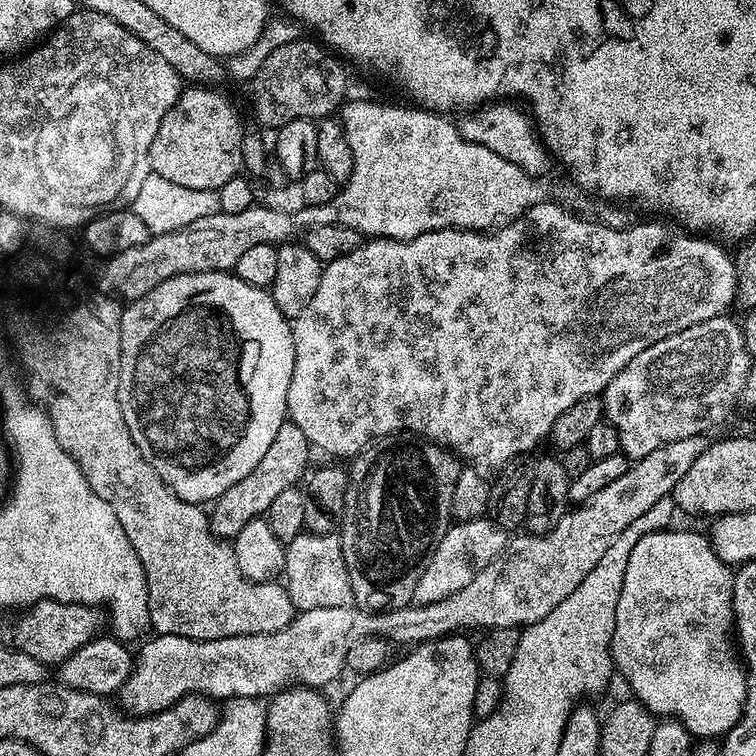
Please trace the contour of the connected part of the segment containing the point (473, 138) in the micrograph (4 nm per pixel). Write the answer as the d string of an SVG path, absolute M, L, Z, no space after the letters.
M489 102L467 114L461 115L458 127L462 138L470 142L478 142L486 146L486 150L494 150L494 154L502 154L514 166L518 166L531 176L547 177L548 171L554 168L552 153L544 147L539 135L534 131L533 121L523 107L515 108L512 102Z

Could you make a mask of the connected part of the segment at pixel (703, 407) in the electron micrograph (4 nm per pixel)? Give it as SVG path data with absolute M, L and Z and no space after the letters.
M721 314L710 318L706 322L698 322L694 326L690 326L686 330L682 330L678 334L670 334L670 338L662 338L662 342L654 342L654 346L646 346L646 350L642 350L642 354L630 361L619 374L605 386L602 393L602 403L604 406L603 419L612 424L614 430L617 431L620 439L619 451L625 454L629 461L635 462L642 459L646 454L650 454L652 450L666 446L667 443L676 442L682 438L690 438L701 434L711 433L711 428L716 428L728 415L732 412L732 407L737 406L740 399L740 391L743 388L744 378L748 373L748 369L754 363L753 357L748 355L746 346L743 345L743 334L741 325L736 320L731 320L731 315Z

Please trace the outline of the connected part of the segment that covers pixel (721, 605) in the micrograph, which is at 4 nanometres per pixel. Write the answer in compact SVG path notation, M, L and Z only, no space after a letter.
M665 530L663 532L651 532L646 534L638 542L638 546L634 546L634 550L630 550L630 562L626 562L626 578L622 582L622 590L620 597L616 603L616 617L614 618L614 634L612 635L612 662L617 673L624 675L624 680L628 683L628 688L633 697L639 700L653 716L657 718L675 718L680 721L682 726L686 726L688 733L694 738L723 738L728 735L728 732L740 720L740 715L744 713L744 703L746 702L746 694L748 693L748 677L746 675L745 665L742 663L741 657L738 655L737 649L734 647L734 640L728 635L733 635L734 632L734 617L732 615L732 577L733 569L729 565L722 562L722 558L718 558L718 554L712 548L711 539L707 535L699 536L696 532L672 532L673 530Z

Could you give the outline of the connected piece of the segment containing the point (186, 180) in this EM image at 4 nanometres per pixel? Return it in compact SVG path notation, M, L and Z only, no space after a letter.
M188 86L181 91L176 104L165 114L158 126L158 134L154 134L154 142L150 142L150 169L155 175L166 178L166 182L174 182L178 186L186 186L186 190L206 190L215 192L230 178L241 175L244 167L242 146L246 129L240 121L240 112L226 97L212 86Z

